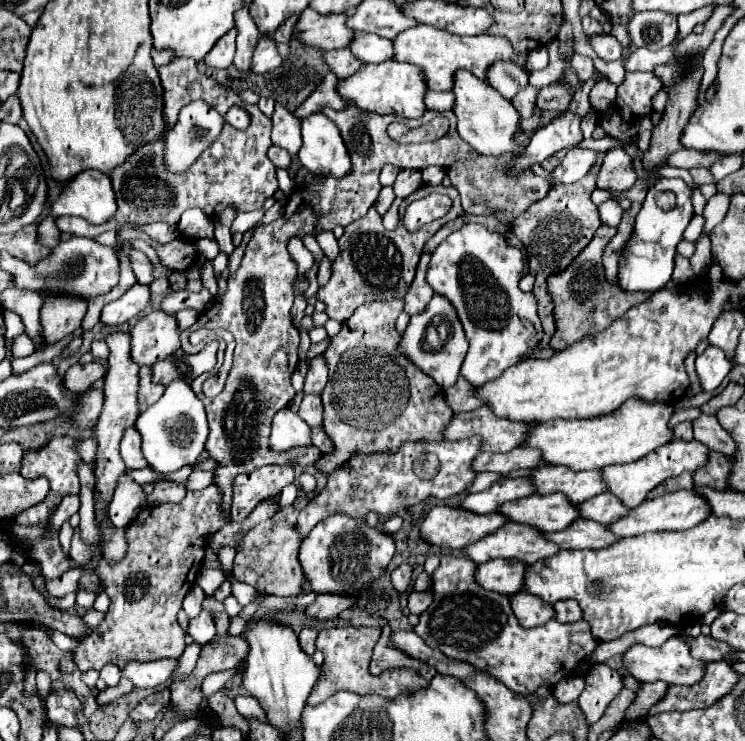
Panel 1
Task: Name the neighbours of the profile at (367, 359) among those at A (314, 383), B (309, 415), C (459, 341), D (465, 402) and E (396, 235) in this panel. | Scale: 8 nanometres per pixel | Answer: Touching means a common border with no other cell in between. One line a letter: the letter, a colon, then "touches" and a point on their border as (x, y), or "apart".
A: touches (328, 373)
B: touches (322, 410)
C: touches (415, 364)
D: touches (446, 401)
E: touches (369, 302)

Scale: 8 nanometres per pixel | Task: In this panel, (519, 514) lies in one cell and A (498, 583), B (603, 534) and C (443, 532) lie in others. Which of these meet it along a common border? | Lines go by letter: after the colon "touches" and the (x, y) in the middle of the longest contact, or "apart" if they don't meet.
A: apart
B: touches (563, 528)
C: touches (502, 514)

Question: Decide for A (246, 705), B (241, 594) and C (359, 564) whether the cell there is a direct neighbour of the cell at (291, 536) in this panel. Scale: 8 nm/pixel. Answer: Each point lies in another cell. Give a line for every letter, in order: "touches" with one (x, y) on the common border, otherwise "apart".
A: apart
B: touches (246, 583)
C: touches (299, 560)

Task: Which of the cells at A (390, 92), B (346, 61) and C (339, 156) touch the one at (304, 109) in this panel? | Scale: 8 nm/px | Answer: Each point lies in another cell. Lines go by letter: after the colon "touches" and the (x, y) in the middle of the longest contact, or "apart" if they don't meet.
A: touches (339, 93)
B: touches (335, 74)
C: touches (311, 114)

